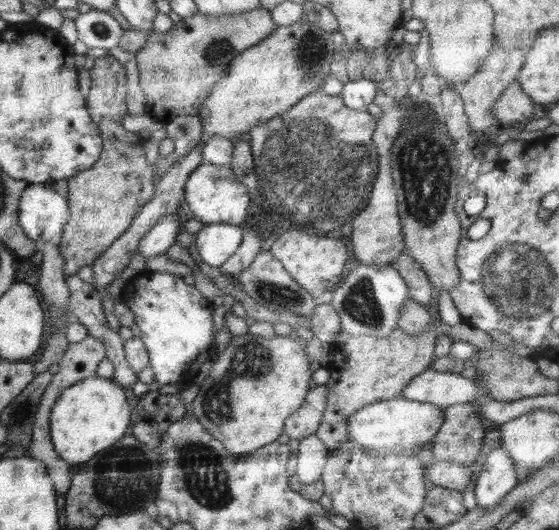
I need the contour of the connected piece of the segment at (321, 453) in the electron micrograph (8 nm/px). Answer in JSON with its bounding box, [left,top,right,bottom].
[294,434,329,484]

